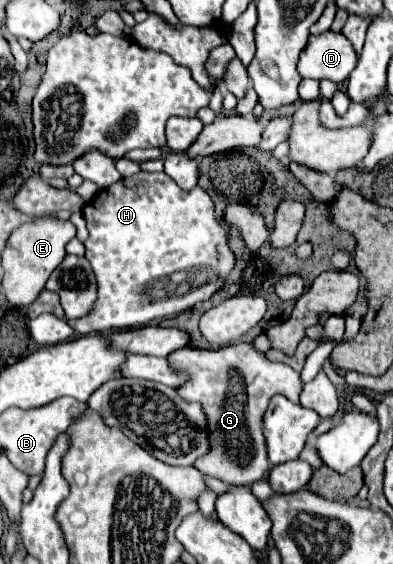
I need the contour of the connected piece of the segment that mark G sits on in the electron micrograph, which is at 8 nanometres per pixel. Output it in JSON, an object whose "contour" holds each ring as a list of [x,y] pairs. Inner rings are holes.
{"contour":[[[233,344],[223,348],[181,348],[167,358],[173,368],[185,372],[189,380],[175,388],[177,394],[189,402],[199,402],[207,418],[209,452],[197,458],[195,468],[211,478],[223,480],[229,486],[249,486],[269,472],[267,444],[261,432],[261,420],[269,400],[275,394],[299,402],[303,388],[299,372],[283,362],[271,362],[251,344]]]}

